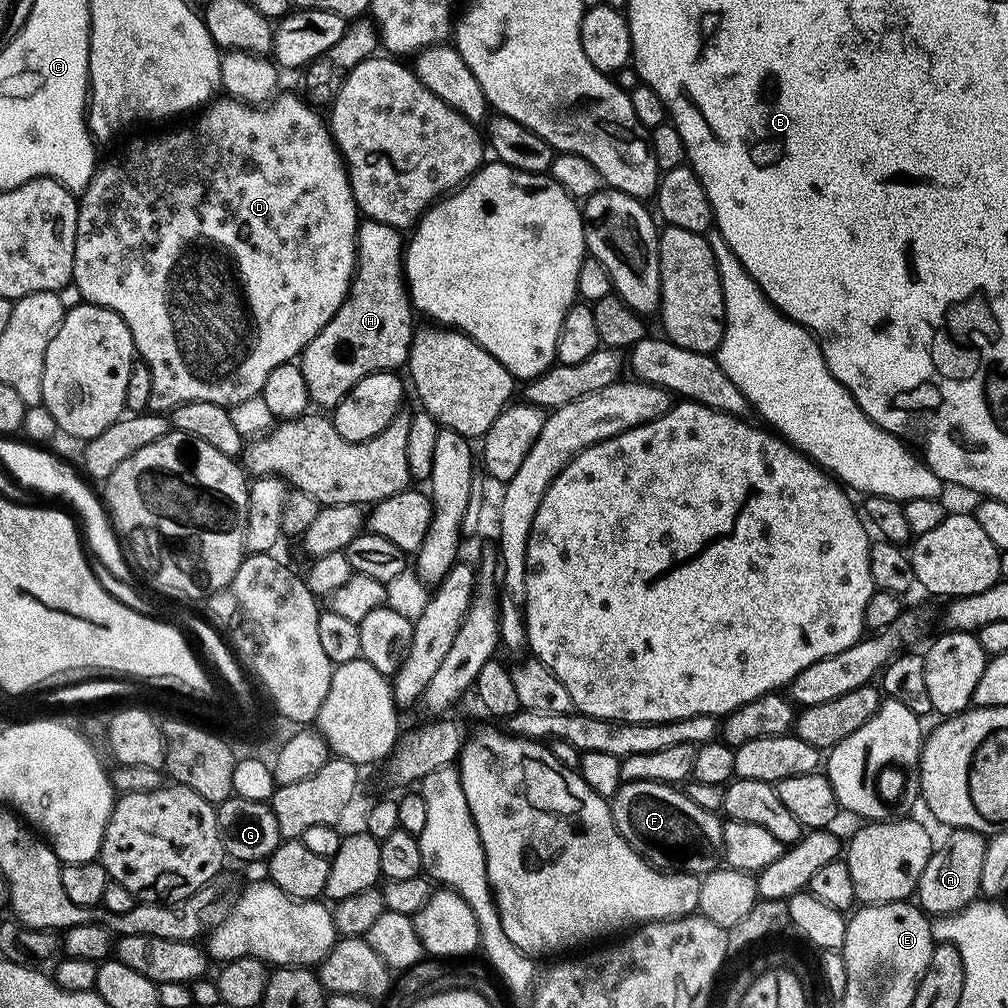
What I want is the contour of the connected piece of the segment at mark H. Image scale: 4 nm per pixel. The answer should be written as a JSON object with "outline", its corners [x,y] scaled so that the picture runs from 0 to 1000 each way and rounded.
{"outline":[[[362,217],[357,223],[357,230],[353,233],[353,275],[349,278],[349,290],[339,308],[335,308],[323,327],[319,327],[319,331],[315,331],[312,339],[308,339],[308,343],[296,357],[304,375],[307,398],[313,404],[314,401],[317,405],[332,407],[351,387],[351,383],[355,383],[355,379],[376,369],[396,370],[408,354],[411,336],[408,317],[409,313],[411,314],[411,307],[401,277],[403,238],[397,234],[400,233],[394,227],[373,222],[366,217]]]}

